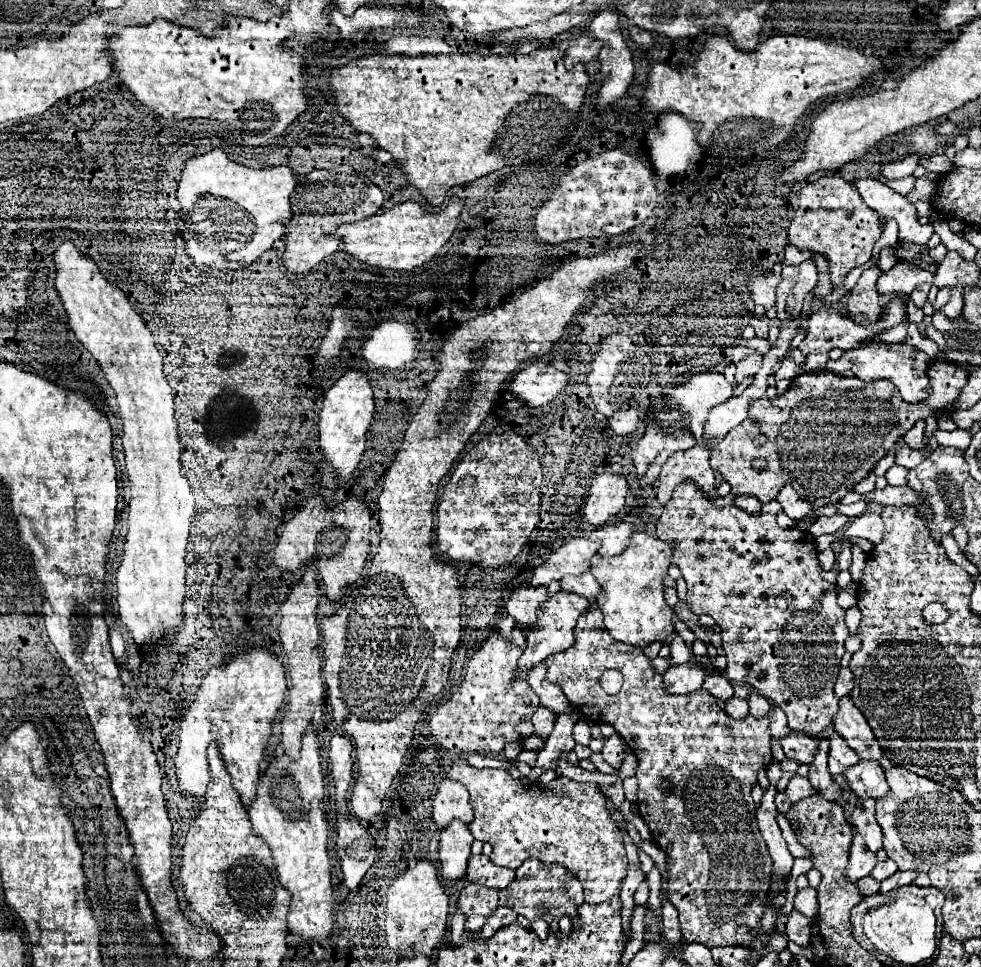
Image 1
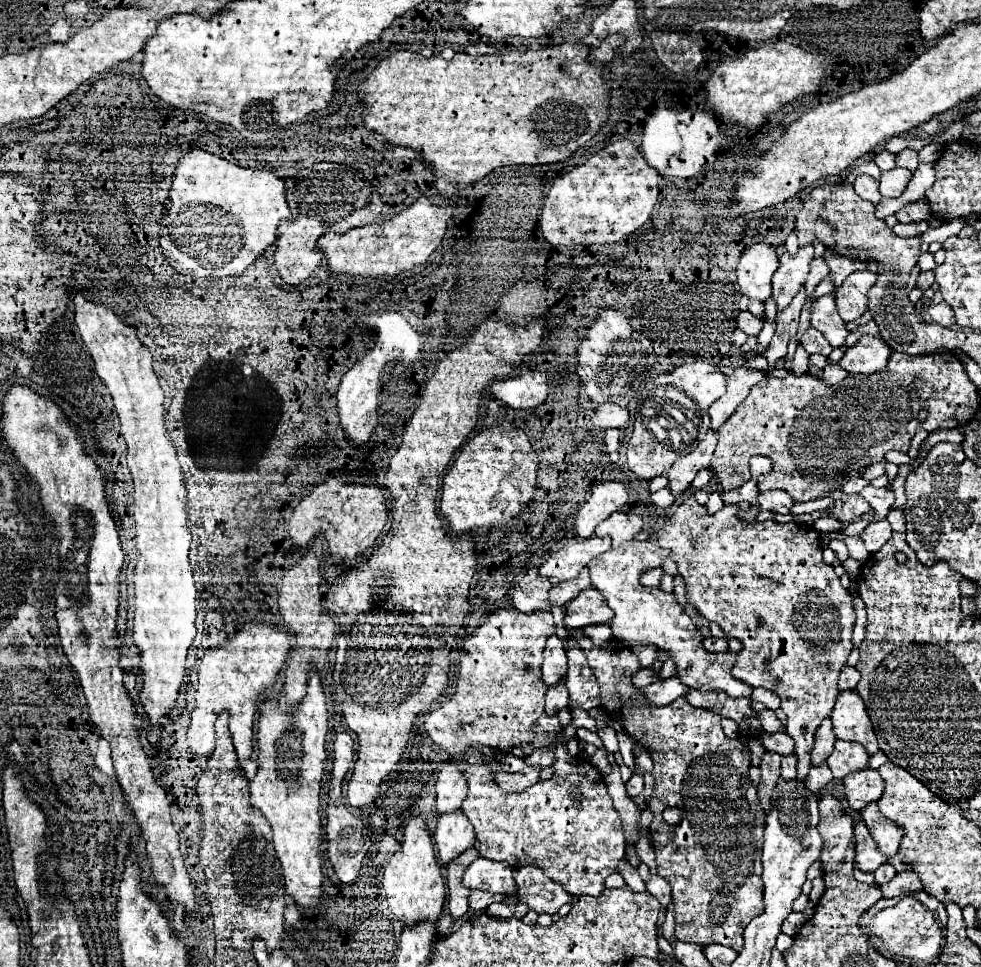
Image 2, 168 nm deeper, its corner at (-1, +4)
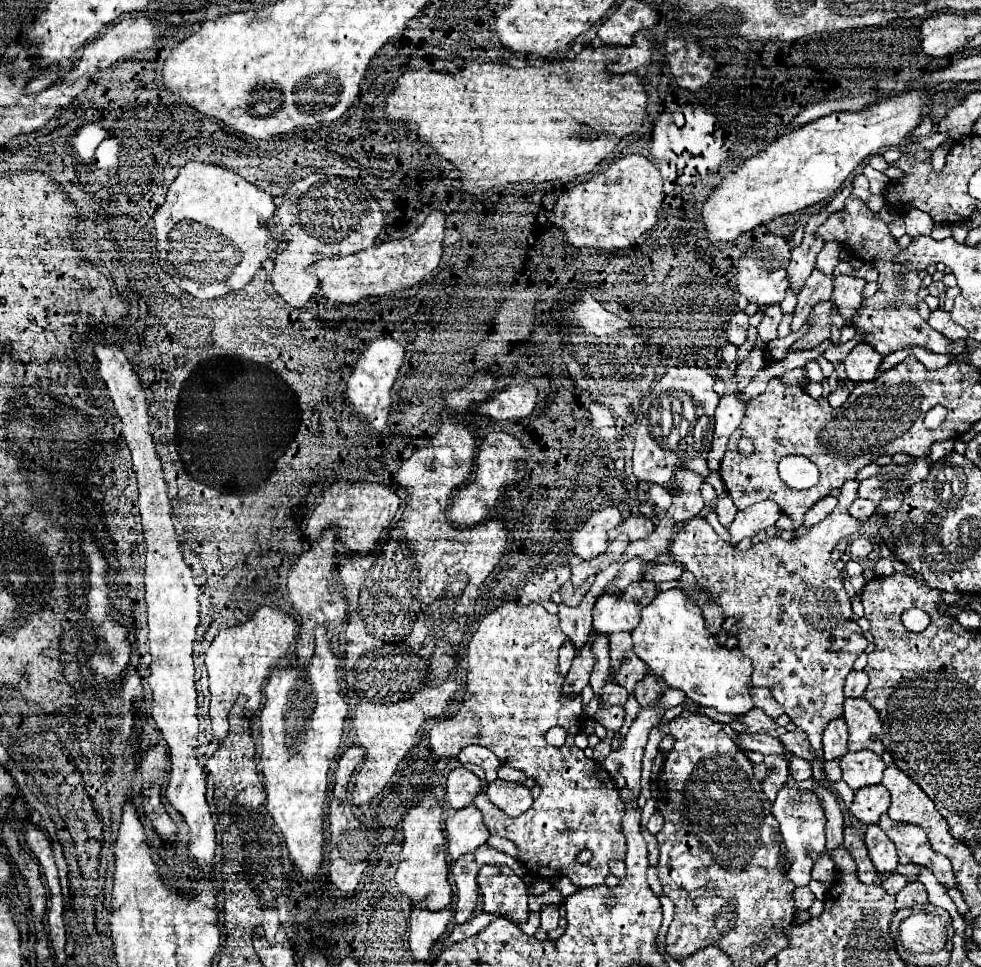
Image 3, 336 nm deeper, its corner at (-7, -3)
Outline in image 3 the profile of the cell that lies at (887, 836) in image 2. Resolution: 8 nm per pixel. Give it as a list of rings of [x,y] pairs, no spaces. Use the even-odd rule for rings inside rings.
[[[883,814],[879,820],[879,828],[883,828],[883,832],[887,832],[887,836],[895,842],[899,864],[913,862],[913,864],[931,868],[931,872],[937,876],[937,880],[943,886],[955,888],[955,876],[951,870],[951,862],[945,856],[931,850],[931,844],[919,826],[895,822],[887,814]]]

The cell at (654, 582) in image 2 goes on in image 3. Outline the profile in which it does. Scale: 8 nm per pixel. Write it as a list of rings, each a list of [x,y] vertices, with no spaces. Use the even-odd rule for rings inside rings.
[[[643,580],[633,582],[619,598],[611,594],[599,596],[593,606],[593,630],[599,634],[613,634],[633,630],[639,624],[641,608],[657,596],[657,584]]]

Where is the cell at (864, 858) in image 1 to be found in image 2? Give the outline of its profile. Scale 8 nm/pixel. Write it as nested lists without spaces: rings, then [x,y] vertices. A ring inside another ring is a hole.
[[[859,821],[855,825],[855,839],[857,839],[857,855],[855,855],[855,863],[859,869],[863,871],[875,871],[877,867],[881,867],[883,863],[887,863],[889,859],[875,847],[875,841],[869,833],[869,829],[865,827],[863,821]]]

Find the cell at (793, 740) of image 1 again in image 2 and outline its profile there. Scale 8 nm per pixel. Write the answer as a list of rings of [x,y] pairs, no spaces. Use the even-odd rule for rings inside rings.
[[[763,733],[761,735],[761,743],[767,751],[773,751],[773,753],[779,753],[779,755],[789,755],[793,753],[793,739],[787,735],[787,733]]]

